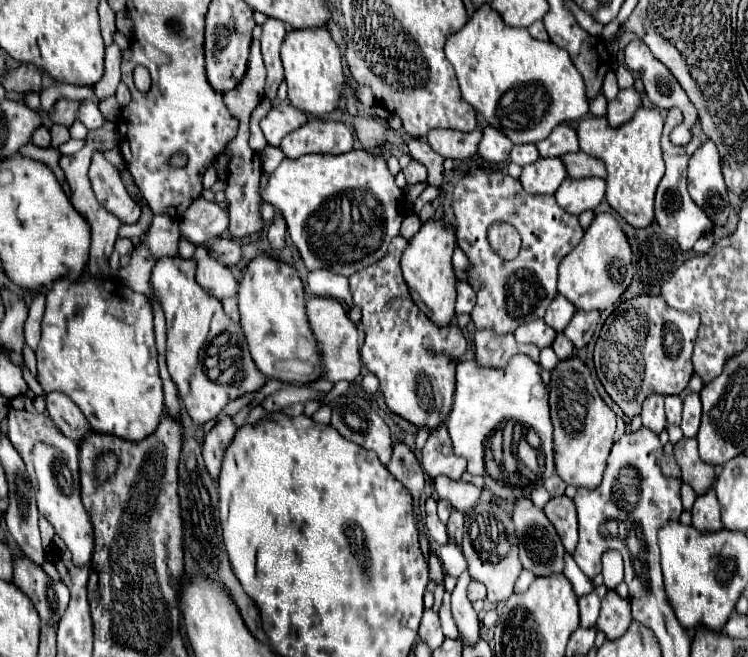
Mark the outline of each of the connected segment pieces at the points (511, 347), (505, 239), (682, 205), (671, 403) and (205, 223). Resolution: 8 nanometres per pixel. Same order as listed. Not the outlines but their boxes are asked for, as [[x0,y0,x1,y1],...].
[[475,331,539,367],[489,225,521,259],[655,109,713,251],[665,395,681,425],[181,197,229,245]]

